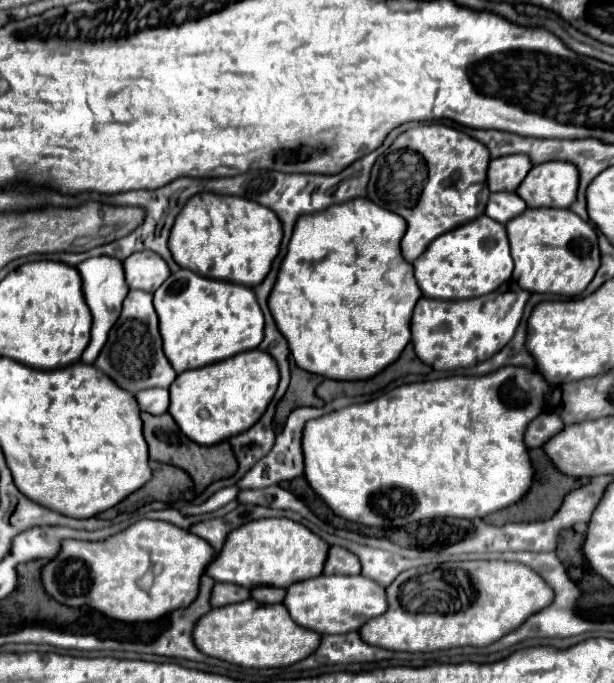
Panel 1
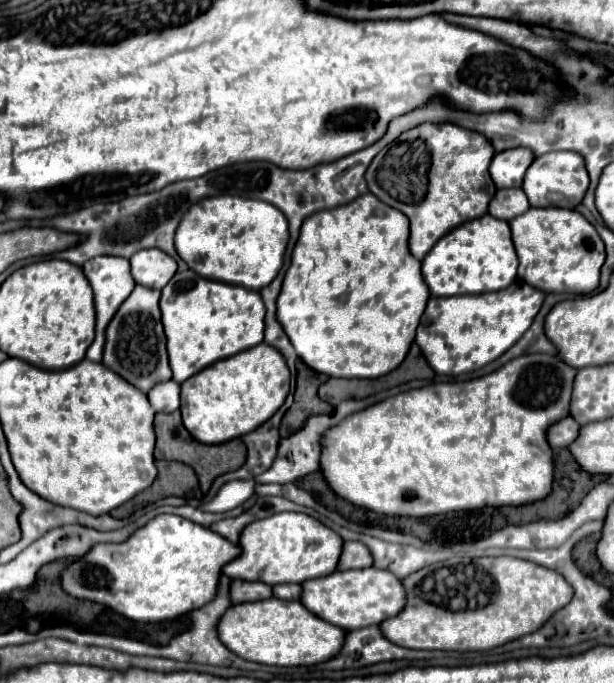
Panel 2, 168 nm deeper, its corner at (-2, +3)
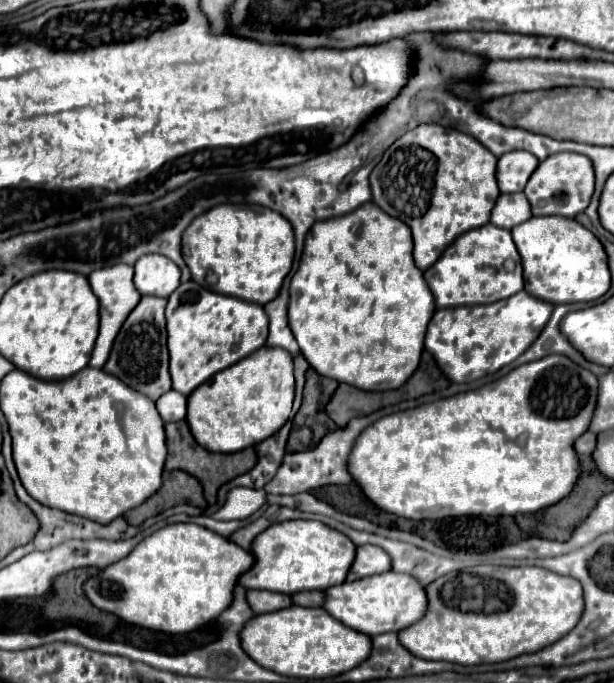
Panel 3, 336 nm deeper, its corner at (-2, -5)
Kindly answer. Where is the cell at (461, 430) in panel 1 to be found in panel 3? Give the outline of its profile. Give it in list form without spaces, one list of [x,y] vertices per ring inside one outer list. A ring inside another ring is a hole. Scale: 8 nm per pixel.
[[[548,355],[480,389],[378,419],[356,439],[348,455],[348,473],[378,509],[414,521],[536,513],[566,497],[580,475],[572,443],[588,429],[596,391],[596,375],[564,355]]]

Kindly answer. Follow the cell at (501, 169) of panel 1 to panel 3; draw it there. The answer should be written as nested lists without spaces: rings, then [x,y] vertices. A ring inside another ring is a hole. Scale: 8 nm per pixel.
[[[512,151],[498,159],[496,179],[500,193],[518,193],[524,191],[526,181],[538,167],[538,159],[526,151]]]

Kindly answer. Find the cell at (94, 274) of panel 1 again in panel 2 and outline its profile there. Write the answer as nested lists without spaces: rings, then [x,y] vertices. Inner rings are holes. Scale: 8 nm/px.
[[[96,257],[92,261],[86,261],[82,265],[92,289],[94,289],[94,305],[96,305],[96,339],[90,345],[86,359],[100,363],[102,361],[102,349],[104,349],[104,333],[108,327],[108,321],[114,317],[116,309],[128,299],[128,295],[134,289],[134,279],[130,275],[130,261],[128,259],[120,259],[120,257]]]

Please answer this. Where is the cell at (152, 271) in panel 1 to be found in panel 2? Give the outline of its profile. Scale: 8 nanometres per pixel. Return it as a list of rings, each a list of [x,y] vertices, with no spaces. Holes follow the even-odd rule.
[[[140,249],[130,257],[132,277],[138,285],[162,289],[176,273],[176,261],[160,249]]]

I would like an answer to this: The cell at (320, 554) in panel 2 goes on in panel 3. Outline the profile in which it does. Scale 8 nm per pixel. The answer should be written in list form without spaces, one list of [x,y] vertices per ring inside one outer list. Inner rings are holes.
[[[296,519],[270,525],[266,531],[258,533],[250,551],[254,555],[254,565],[238,577],[238,583],[246,589],[268,589],[292,595],[340,585],[354,561],[356,545],[346,535],[320,521]]]

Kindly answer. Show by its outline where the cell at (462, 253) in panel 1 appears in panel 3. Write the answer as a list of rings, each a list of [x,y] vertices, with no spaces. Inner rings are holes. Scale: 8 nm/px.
[[[492,223],[460,235],[452,245],[448,245],[440,261],[424,271],[424,279],[434,295],[438,309],[494,303],[522,291],[524,285],[520,255],[516,255],[516,245],[510,231]]]

